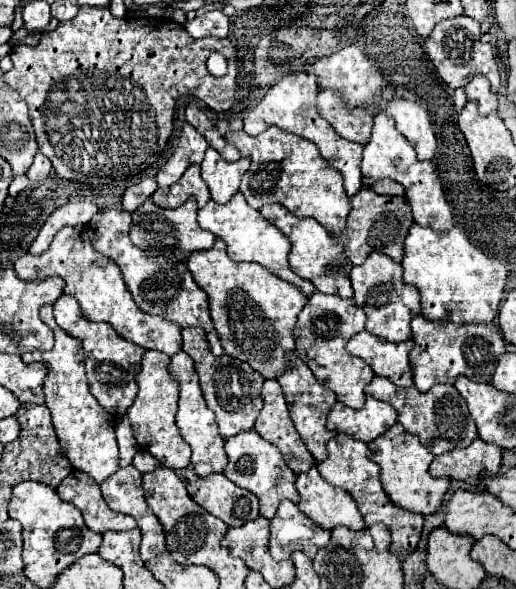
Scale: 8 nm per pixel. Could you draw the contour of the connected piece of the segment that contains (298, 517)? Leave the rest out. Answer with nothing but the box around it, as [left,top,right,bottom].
[269,500,331,560]

